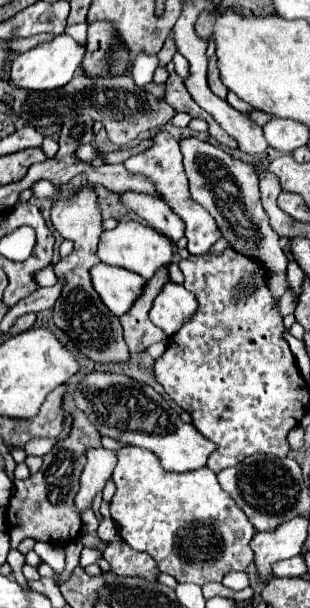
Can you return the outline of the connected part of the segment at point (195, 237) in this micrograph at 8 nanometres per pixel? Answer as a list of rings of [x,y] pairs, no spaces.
[[[160,130],[152,136],[152,146],[140,154],[130,156],[124,162],[126,170],[132,174],[142,174],[146,176],[152,184],[156,184],[156,192],[160,192],[162,200],[172,208],[172,212],[176,212],[176,216],[180,216],[180,220],[186,224],[186,238],[188,238],[188,252],[190,254],[206,254],[210,252],[210,248],[216,244],[216,240],[220,240],[220,228],[216,228],[216,220],[212,220],[212,214],[208,214],[206,208],[200,208],[200,204],[196,204],[190,196],[188,190],[188,178],[184,174],[182,168],[182,154],[180,154],[180,146],[178,140]]]

